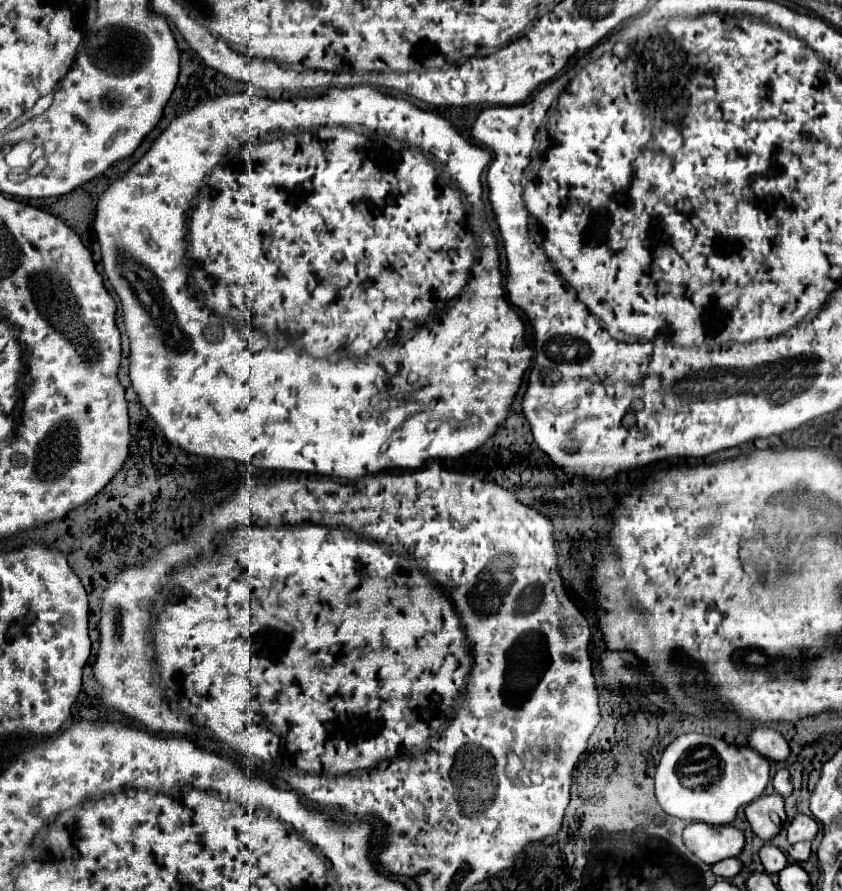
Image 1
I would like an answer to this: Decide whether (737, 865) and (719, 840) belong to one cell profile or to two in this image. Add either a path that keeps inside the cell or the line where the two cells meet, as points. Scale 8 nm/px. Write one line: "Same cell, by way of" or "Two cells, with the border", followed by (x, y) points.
Two cells, with the border (711, 866), (713, 866), (713, 864), (716, 864), (719, 860), (724, 860), (725, 858), (739, 857)

